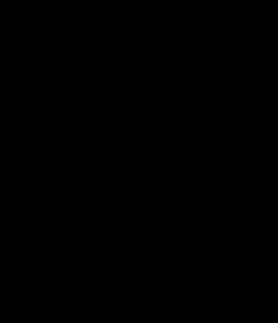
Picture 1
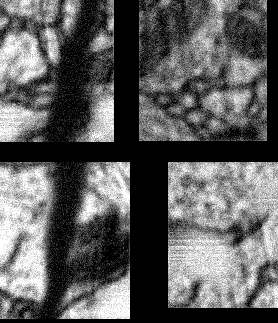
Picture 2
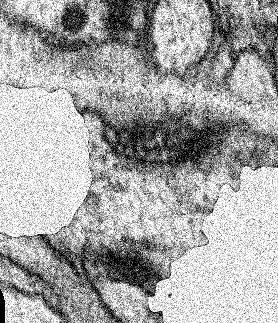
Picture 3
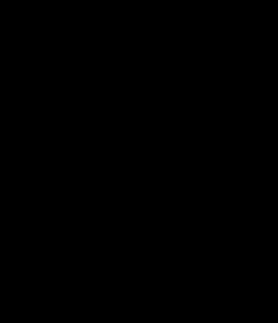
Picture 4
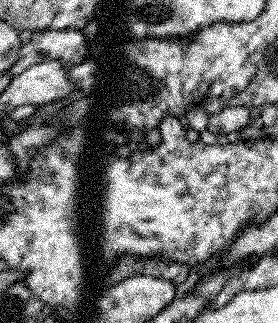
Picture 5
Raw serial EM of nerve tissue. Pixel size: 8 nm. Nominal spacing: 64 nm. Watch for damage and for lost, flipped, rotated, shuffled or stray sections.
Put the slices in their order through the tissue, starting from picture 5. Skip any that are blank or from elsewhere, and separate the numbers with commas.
5, 3, 2

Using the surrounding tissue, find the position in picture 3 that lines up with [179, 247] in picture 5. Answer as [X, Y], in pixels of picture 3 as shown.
[96, 249]

